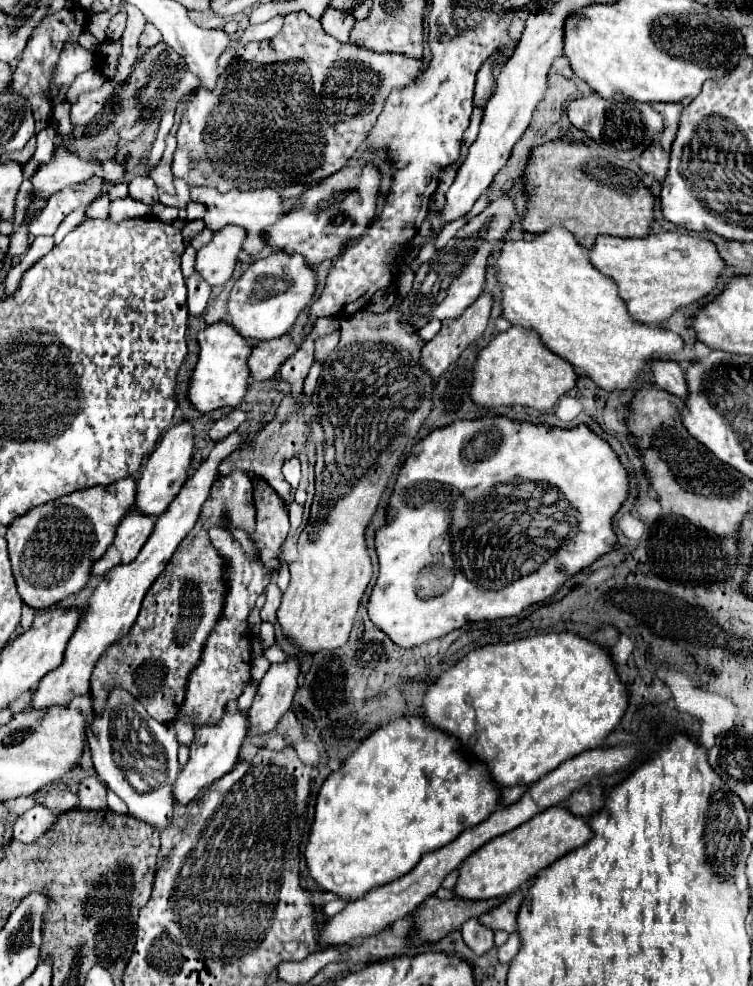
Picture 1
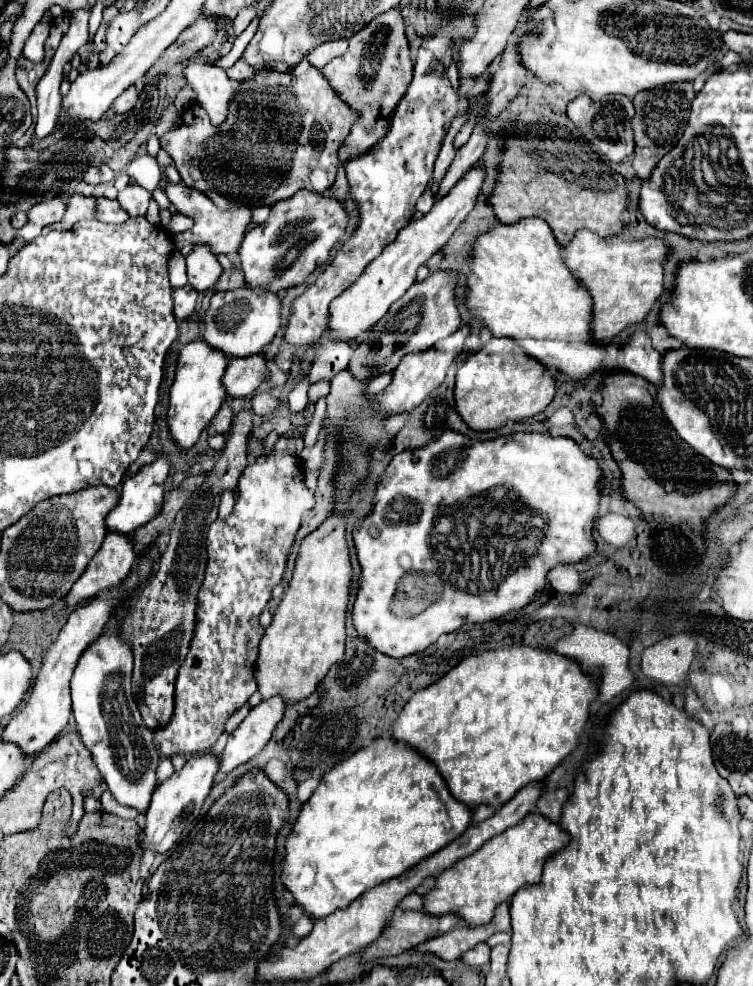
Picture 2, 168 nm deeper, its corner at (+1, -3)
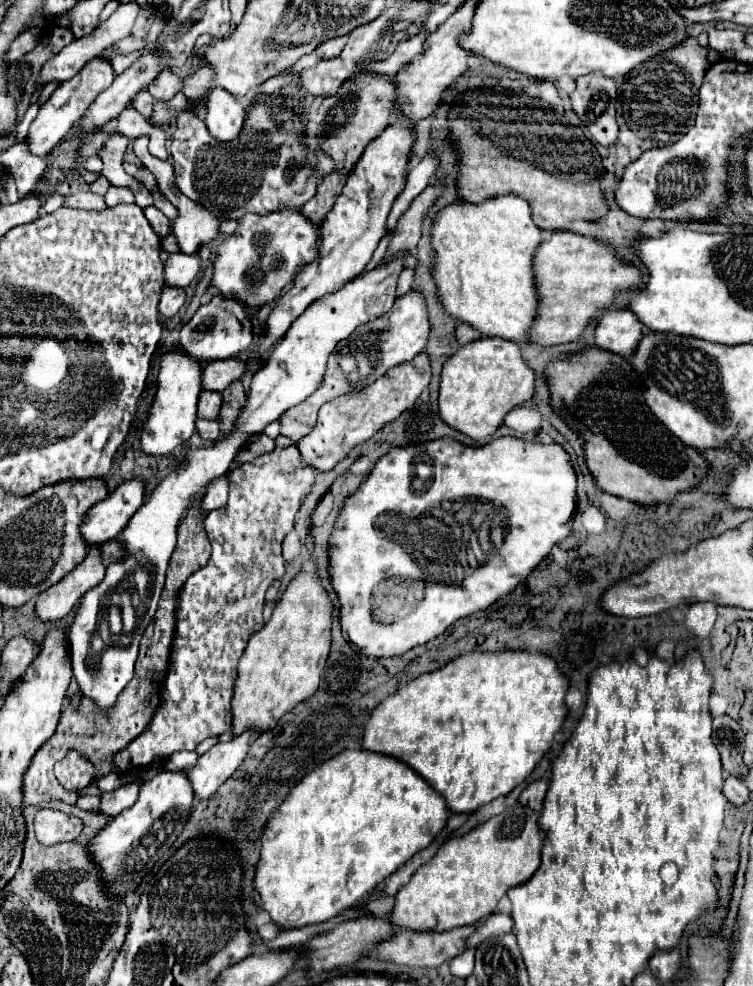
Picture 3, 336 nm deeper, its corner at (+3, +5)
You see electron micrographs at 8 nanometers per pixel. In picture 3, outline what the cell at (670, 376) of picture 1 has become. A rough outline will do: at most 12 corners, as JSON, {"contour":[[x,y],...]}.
{"contour":[[609,310],[595,344],[629,360],[645,326],[631,310]]}

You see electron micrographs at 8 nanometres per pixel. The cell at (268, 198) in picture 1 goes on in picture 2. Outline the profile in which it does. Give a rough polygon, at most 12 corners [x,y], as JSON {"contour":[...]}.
{"contour":[[167,182],[165,194],[195,224],[173,241],[239,250],[251,208],[219,210],[203,192]]}

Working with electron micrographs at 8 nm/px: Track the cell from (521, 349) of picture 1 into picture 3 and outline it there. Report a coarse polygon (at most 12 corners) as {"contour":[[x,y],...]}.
{"contour":[[481,338],[441,372],[441,418],[473,440],[535,394],[517,342]]}

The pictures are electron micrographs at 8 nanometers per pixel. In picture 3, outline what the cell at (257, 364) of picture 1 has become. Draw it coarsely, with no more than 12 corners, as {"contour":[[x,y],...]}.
{"contour":[[237,358],[211,360],[203,388],[223,392],[243,380],[247,364]]}

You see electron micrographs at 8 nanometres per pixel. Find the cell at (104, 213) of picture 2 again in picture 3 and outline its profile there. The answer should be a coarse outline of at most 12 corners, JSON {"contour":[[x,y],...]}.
{"contour":[[93,192],[65,196],[65,206],[105,210],[105,198]]}

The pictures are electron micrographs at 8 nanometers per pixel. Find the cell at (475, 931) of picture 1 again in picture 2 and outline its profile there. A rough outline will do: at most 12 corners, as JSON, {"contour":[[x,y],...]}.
{"contour":[[483,944],[467,950],[461,962],[473,968],[489,964],[491,948]]}

